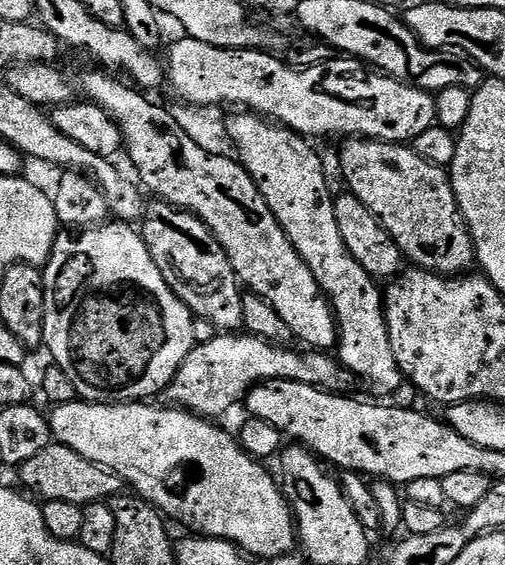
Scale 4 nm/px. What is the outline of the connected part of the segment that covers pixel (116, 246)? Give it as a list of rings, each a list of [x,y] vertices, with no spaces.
[[[107,222],[100,224],[96,228],[87,228],[75,234],[70,230],[59,231],[58,237],[54,240],[54,249],[50,259],[44,265],[42,273],[44,278],[44,338],[42,339],[45,351],[50,351],[50,356],[57,367],[72,378],[72,386],[76,386],[79,397],[91,401],[95,404],[128,404],[131,402],[146,402],[157,394],[165,393],[170,383],[174,381],[174,375],[180,370],[184,358],[194,349],[194,335],[192,326],[195,317],[176,298],[176,294],[168,286],[167,275],[152,262],[152,254],[148,254],[148,246],[142,240],[141,231],[137,227],[131,226],[126,222]]]

